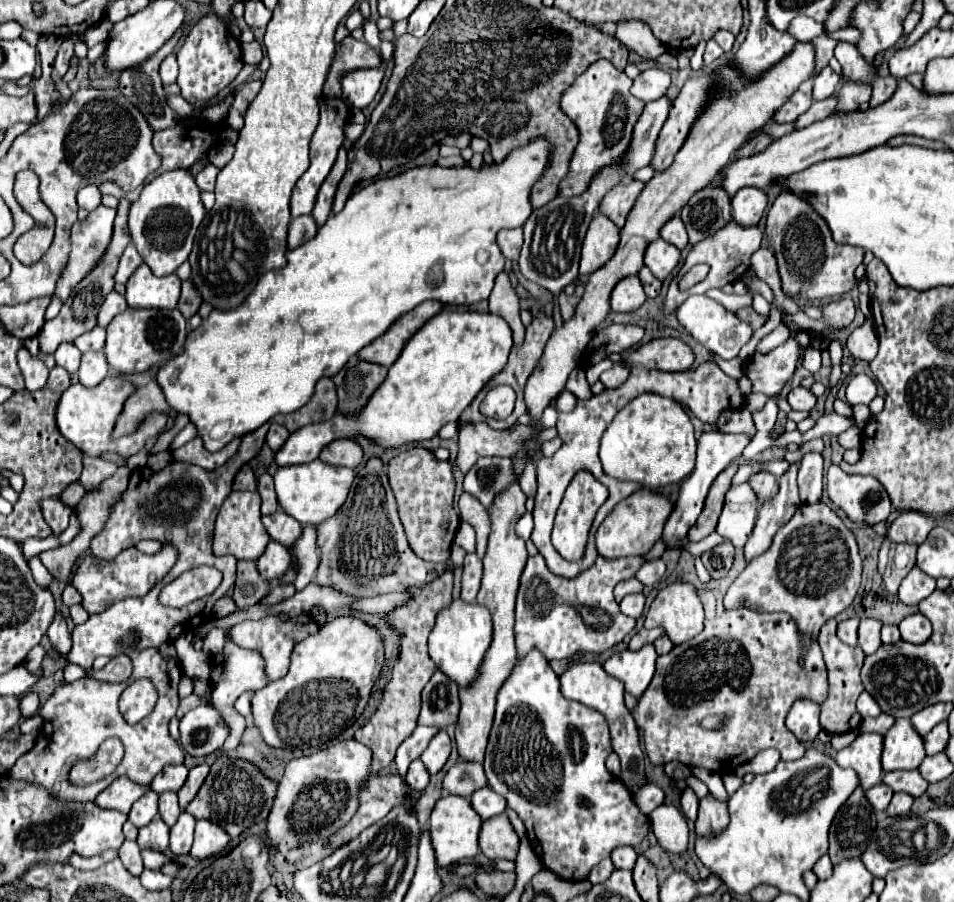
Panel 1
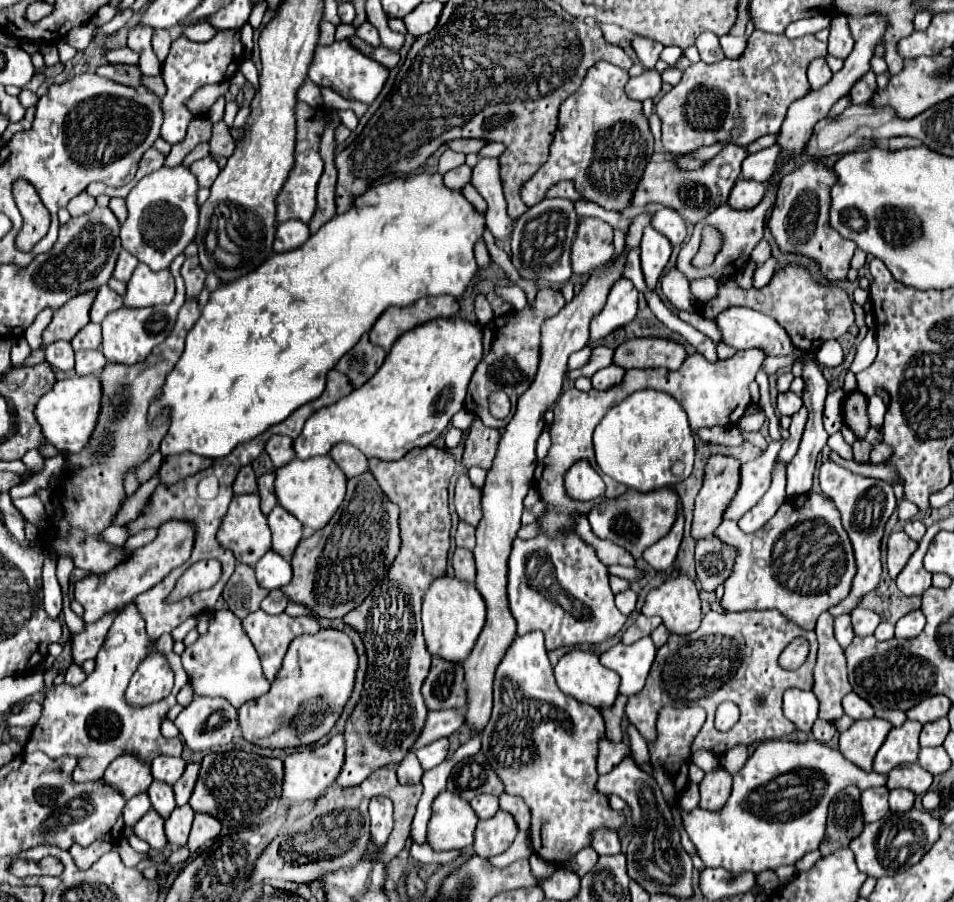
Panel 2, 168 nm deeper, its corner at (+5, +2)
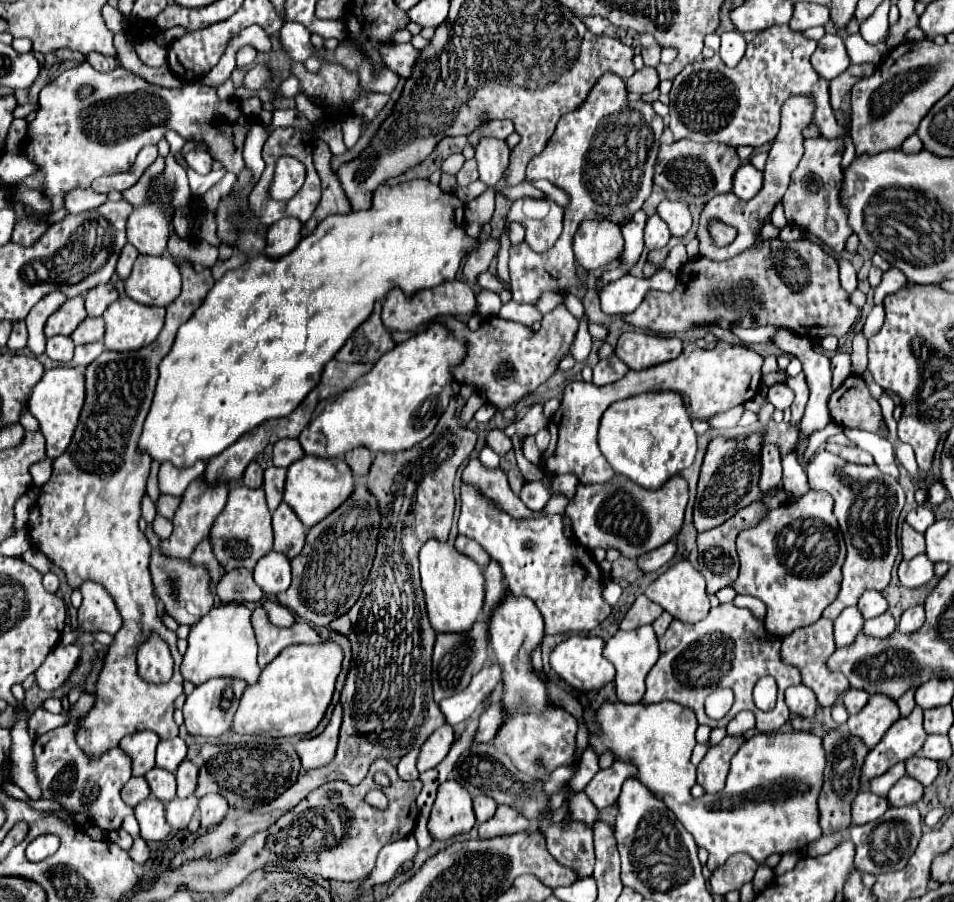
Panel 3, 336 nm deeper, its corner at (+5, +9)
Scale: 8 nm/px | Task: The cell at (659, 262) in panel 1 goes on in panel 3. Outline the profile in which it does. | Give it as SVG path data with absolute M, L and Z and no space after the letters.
M659 215L649 217L645 223L645 247L649 251L663 249L669 239L671 239L671 233L667 229L667 223Z

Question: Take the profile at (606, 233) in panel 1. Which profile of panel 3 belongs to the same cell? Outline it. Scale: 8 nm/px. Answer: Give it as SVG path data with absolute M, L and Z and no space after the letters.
M583 221L575 233L575 261L583 269L599 269L615 261L621 253L623 237L617 223Z

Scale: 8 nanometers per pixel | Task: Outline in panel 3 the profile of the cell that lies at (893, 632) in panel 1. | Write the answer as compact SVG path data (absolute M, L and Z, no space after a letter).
M885 611L883 615L879 615L875 619L867 619L863 625L863 633L871 635L871 637L879 637L879 639L889 637L893 631L895 631L895 621L889 611Z

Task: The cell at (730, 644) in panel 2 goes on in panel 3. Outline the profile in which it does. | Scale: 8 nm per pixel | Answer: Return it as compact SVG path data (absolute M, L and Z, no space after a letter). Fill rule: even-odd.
M723 603L717 607L711 607L709 615L701 619L699 623L687 625L681 621L673 621L663 637L659 637L659 661L647 675L647 691L641 705L651 705L659 701L675 701L685 707L691 707L699 719L699 725L709 727L727 727L727 723L743 709L749 709L755 713L757 725L755 729L759 733L775 733L779 731L791 717L783 693L789 685L801 683L801 673L795 665L789 665L781 659L781 637L773 635L765 629L765 621L755 617L749 609L739 609L733 603ZM763 675L771 675L777 681L779 693L777 693L777 705L773 711L759 711L751 699L753 685ZM715 687L727 687L735 693L735 703L731 711L719 719L713 721L705 715L705 699Z

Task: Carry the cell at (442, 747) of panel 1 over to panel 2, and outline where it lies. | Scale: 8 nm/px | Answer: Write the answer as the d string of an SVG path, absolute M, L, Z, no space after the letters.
M441 738L441 740L435 740L435 742L419 748L415 754L417 754L419 762L421 762L421 768L431 770L431 768L435 768L437 764L441 764L447 758L447 750L449 750L449 740Z

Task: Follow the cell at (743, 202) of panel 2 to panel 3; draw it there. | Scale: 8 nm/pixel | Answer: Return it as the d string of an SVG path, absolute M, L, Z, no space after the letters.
M747 161L737 169L733 177L733 193L743 201L755 197L761 191L761 185L763 185L763 173L755 171L755 167L751 167Z

